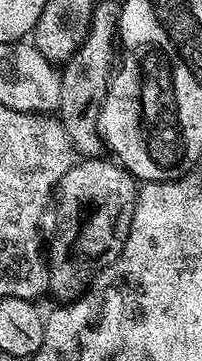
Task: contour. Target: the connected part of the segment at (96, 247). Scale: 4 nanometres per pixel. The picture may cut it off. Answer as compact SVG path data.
M86 158L75 162L56 189L56 203L52 208L52 216L53 212L55 216L54 237L48 240L48 292L51 297L54 295L58 302L79 299L90 281L112 262L116 262L130 233L134 211L138 205L140 184L121 164L113 159L106 159Z

